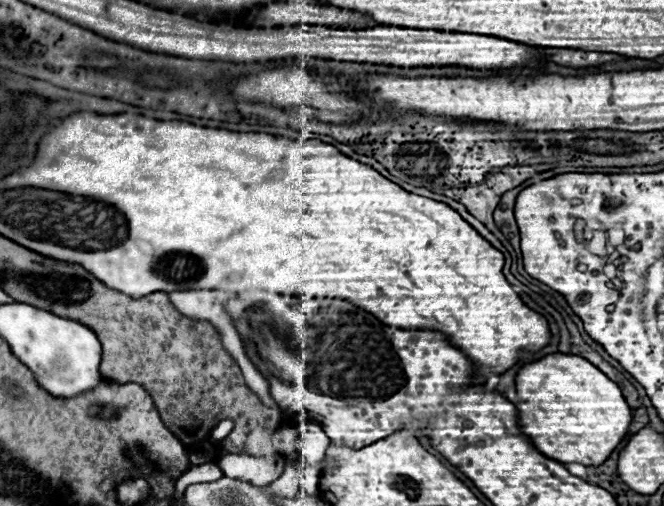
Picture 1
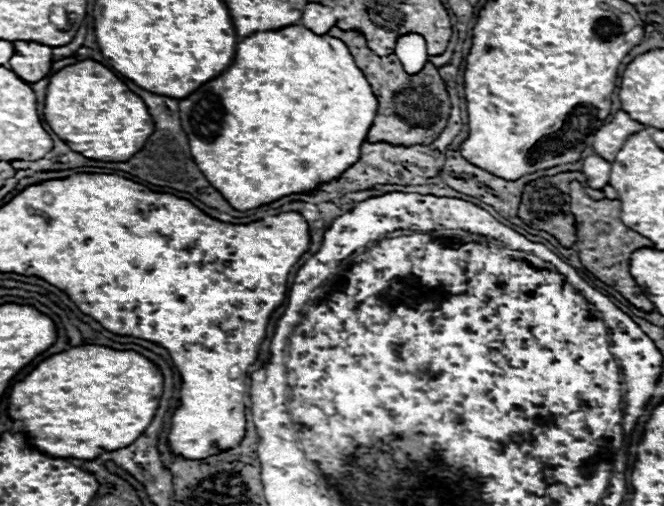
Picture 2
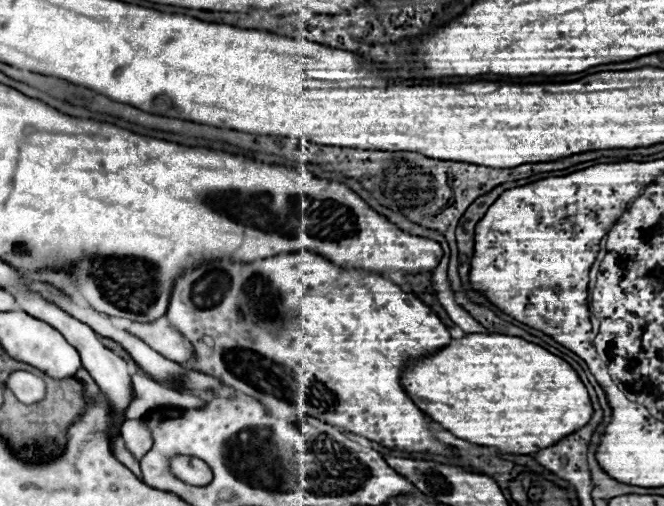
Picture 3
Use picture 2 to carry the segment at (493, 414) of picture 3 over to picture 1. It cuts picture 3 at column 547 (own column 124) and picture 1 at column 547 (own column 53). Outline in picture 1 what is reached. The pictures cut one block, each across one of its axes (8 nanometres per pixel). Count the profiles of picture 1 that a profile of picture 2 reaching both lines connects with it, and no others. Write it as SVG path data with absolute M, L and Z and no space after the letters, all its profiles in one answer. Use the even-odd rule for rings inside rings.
M548 354L538 362L522 366L516 376L516 392L522 400L516 406L520 412L522 432L532 438L534 446L544 456L554 458L562 464L572 464L572 462L578 462L584 466L604 464L604 460L608 460L614 448L624 440L632 422L632 410L622 390L618 388L618 384L612 382L604 372L600 372L594 364L590 364L580 356Z

